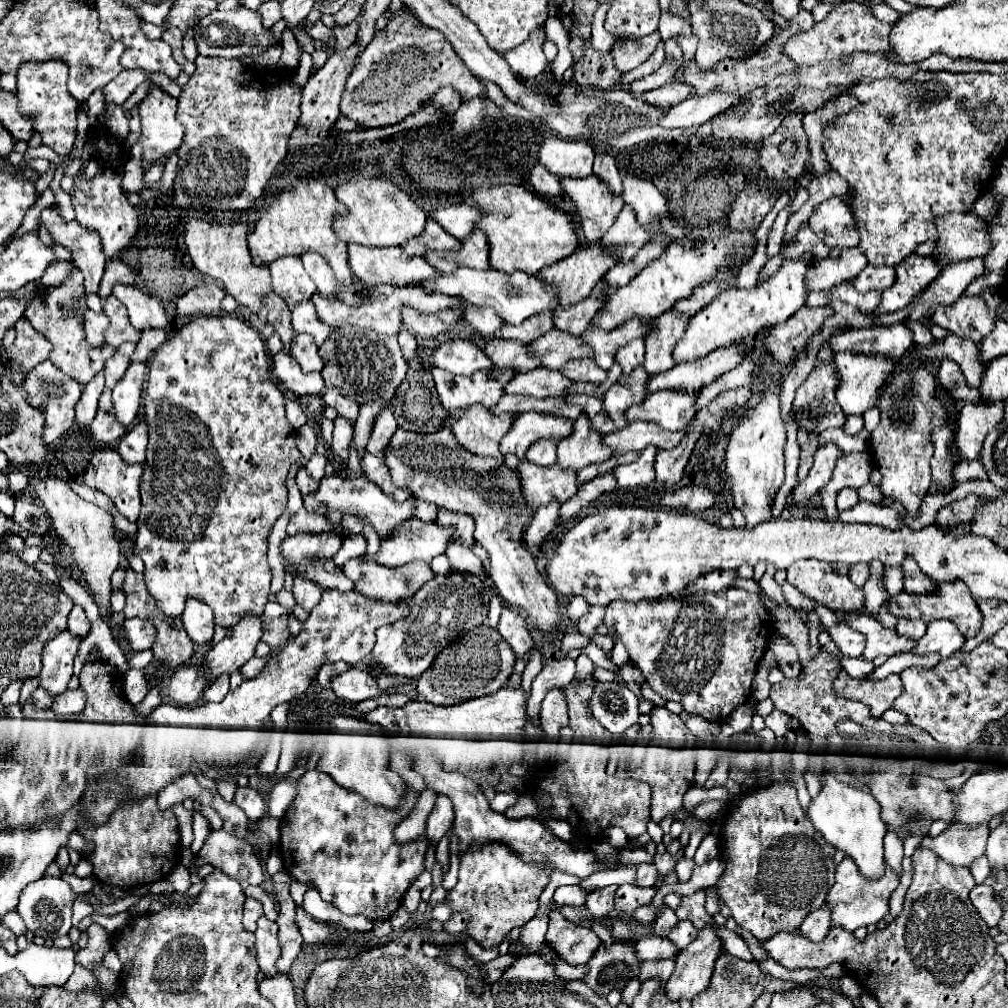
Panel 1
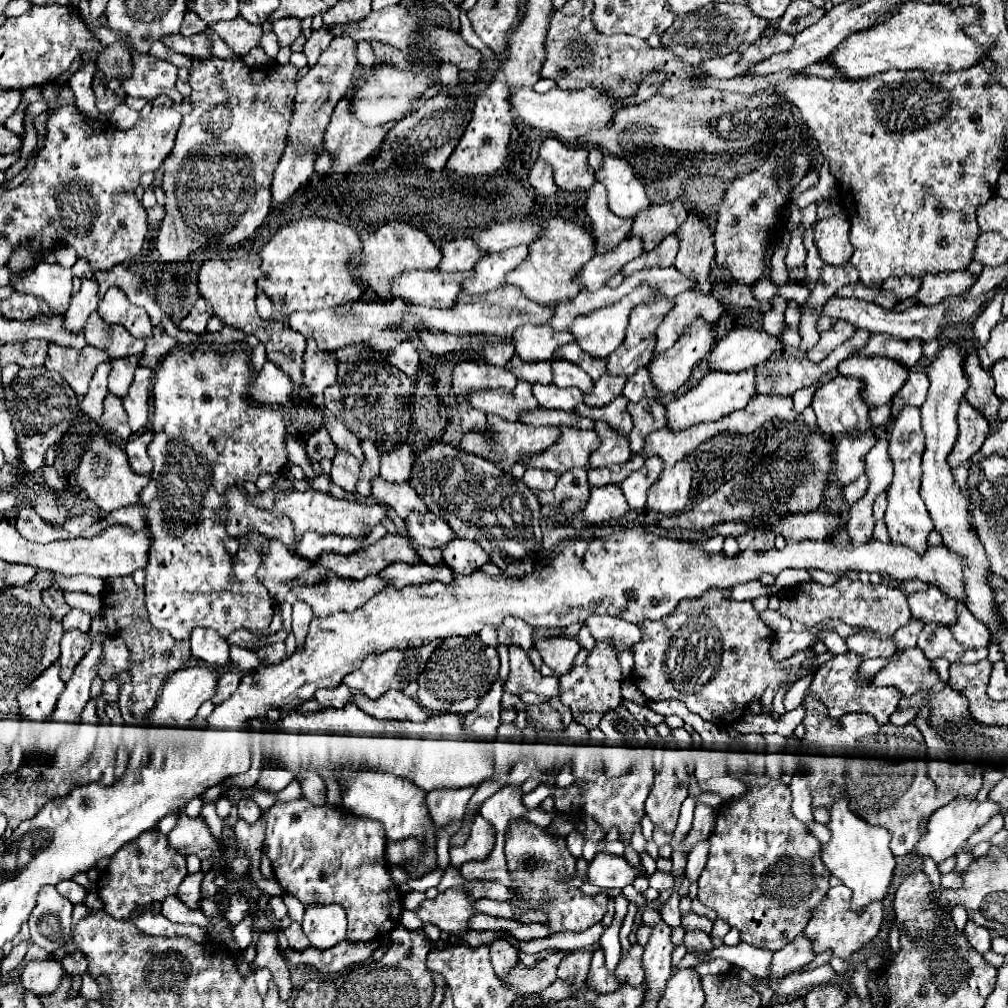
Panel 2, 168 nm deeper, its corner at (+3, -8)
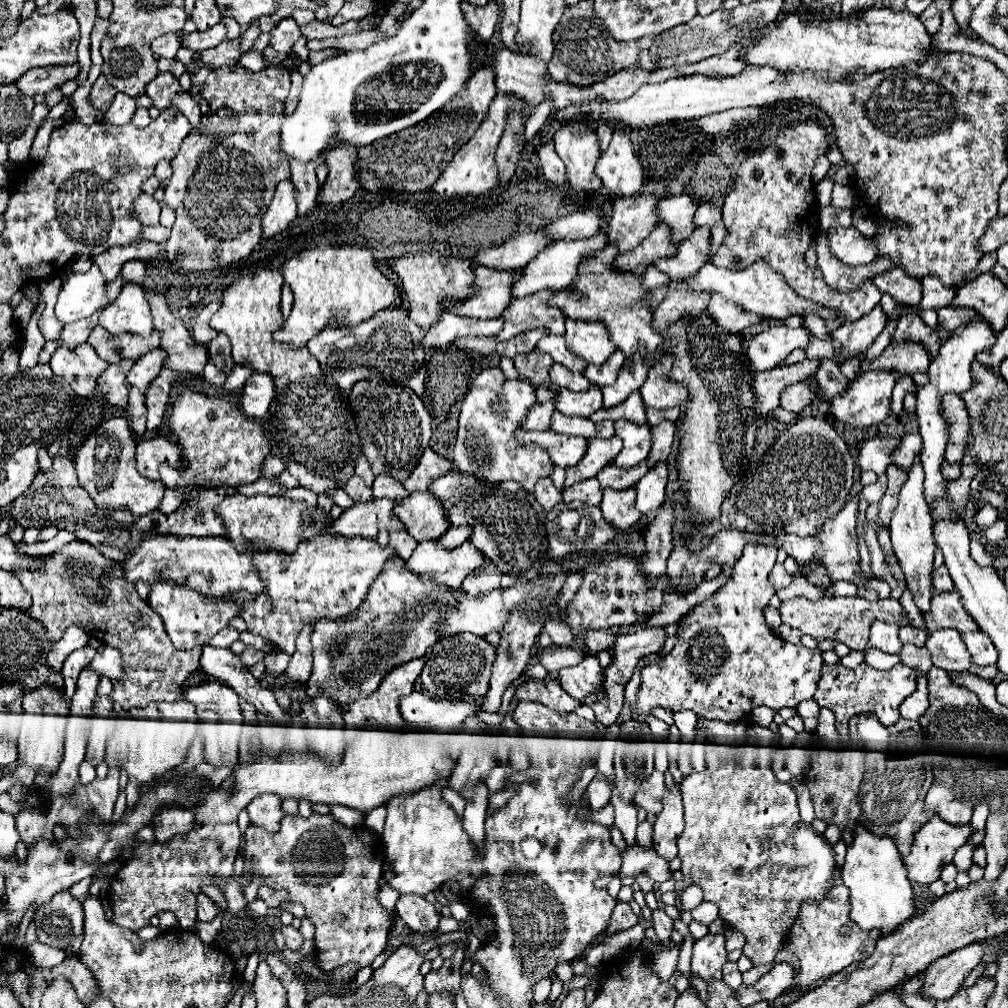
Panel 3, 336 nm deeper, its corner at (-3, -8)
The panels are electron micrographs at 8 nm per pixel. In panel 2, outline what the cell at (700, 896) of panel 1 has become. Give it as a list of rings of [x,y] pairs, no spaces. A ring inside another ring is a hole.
[[[687,931],[685,933],[685,945],[687,945],[687,951],[711,951],[713,949],[713,943],[711,943],[711,937],[703,931]]]

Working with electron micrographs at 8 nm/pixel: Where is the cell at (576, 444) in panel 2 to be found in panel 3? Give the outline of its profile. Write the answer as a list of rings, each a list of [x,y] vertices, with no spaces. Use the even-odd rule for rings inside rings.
[[[617,435],[609,439],[589,439],[589,449],[585,451],[581,463],[577,463],[577,467],[565,469],[567,473],[565,487],[571,487],[581,479],[595,477],[619,451],[621,451],[621,439]]]

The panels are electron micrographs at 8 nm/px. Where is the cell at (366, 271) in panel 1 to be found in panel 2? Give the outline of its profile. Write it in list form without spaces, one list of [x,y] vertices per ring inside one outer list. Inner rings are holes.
[[[411,271],[411,275],[403,275],[399,283],[395,283],[399,299],[409,301],[411,305],[427,305],[439,309],[451,309],[457,305],[457,297],[463,293],[463,283],[471,279],[473,271],[463,273],[425,273]]]

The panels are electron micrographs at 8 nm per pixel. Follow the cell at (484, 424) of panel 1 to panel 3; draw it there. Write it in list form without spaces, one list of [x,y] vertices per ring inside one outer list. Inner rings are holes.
[[[519,429],[515,439],[525,445],[525,443],[535,443],[539,447],[543,447],[551,461],[559,467],[569,467],[575,465],[581,455],[587,449],[587,439],[581,437],[573,437],[573,435],[561,435],[555,431],[527,431],[527,429]]]

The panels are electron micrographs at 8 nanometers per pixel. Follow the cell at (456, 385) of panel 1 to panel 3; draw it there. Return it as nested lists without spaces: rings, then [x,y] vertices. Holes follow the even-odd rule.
[[[537,387],[537,403],[529,409],[529,415],[525,417],[525,423],[521,423],[521,427],[525,429],[537,429],[537,431],[545,431],[551,425],[551,415],[555,411],[553,405],[553,391],[545,389],[545,387]]]

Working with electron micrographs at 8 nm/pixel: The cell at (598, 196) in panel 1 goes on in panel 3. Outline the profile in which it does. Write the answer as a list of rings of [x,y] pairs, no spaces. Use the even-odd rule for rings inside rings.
[[[648,193],[617,197],[613,201],[613,213],[607,235],[609,243],[613,243],[619,253],[627,253],[637,247],[657,225],[657,217],[653,211],[655,205],[657,197]]]

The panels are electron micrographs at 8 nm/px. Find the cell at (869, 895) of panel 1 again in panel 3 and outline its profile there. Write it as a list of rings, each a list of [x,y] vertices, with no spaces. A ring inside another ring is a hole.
[[[845,885],[833,887],[827,893],[827,897],[817,905],[803,903],[801,913],[787,937],[787,949],[797,953],[799,957],[799,969],[797,969],[793,987],[811,989],[819,981],[825,981],[831,975],[845,969],[847,965],[863,961],[873,953],[873,947],[879,937],[881,937],[881,931],[861,931],[849,919],[849,889]],[[805,983],[809,985],[803,987]]]

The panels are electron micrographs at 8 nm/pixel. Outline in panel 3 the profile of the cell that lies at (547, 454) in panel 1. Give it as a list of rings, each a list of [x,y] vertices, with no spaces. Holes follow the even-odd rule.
[[[551,477],[539,479],[533,495],[535,495],[535,499],[539,501],[539,505],[541,505],[545,511],[549,511],[549,509],[555,507],[557,503],[561,503],[561,489],[555,487],[555,483],[553,483]]]

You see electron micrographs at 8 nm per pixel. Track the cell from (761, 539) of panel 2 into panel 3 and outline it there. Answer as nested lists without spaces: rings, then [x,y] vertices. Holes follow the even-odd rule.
[[[745,545],[745,551],[741,553],[741,559],[733,567],[733,577],[721,589],[717,589],[709,601],[693,607],[687,615],[683,615],[677,621],[677,643],[675,643],[675,647],[665,657],[661,657],[655,663],[649,663],[649,665],[645,665],[641,669],[641,687],[639,687],[639,693],[637,693],[637,709],[639,709],[639,713],[647,715],[649,709],[653,709],[653,707],[663,707],[663,709],[669,709],[669,711],[691,709],[703,719],[719,719],[719,721],[731,723],[731,721],[745,719],[757,705],[765,705],[765,707],[771,707],[775,711],[779,711],[783,707],[793,707],[795,709],[801,701],[809,701],[813,697],[813,693],[817,689],[817,679],[821,677],[821,667],[823,667],[821,651],[819,649],[807,649],[801,643],[793,645],[793,643],[783,641],[775,631],[769,629],[769,625],[765,623],[765,617],[763,617],[763,609],[769,603],[769,599],[773,597],[773,593],[775,593],[775,589],[769,583],[769,573],[771,573],[771,569],[775,565],[775,557],[777,557],[777,547],[775,545]]]

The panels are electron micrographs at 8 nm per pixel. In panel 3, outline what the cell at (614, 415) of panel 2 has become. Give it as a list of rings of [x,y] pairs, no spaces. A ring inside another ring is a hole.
[[[639,391],[631,393],[629,399],[625,399],[621,405],[617,405],[613,409],[599,409],[595,415],[591,415],[591,419],[595,419],[595,421],[601,421],[601,419],[611,419],[611,421],[627,419],[631,423],[645,425],[647,419],[645,419],[645,407],[643,407],[641,393]]]

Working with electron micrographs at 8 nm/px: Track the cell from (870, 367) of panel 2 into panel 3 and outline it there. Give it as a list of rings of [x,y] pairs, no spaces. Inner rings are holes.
[[[891,343],[877,359],[863,361],[863,371],[873,369],[885,369],[885,371],[897,371],[901,377],[913,375],[917,371],[927,373],[929,367],[929,355],[923,345],[919,343]]]

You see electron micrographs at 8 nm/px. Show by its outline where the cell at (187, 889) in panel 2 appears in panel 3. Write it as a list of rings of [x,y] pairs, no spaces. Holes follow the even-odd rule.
[[[205,893],[197,895],[197,917],[199,917],[199,921],[211,921],[215,915],[217,915],[215,903]]]

